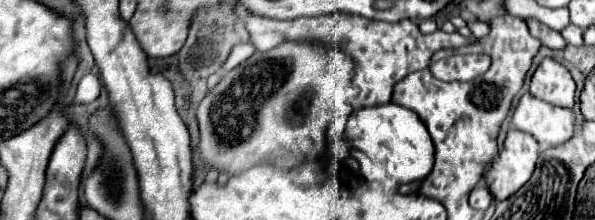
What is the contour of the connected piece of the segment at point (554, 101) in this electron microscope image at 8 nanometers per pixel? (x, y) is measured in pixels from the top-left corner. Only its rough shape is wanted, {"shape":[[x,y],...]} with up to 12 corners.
{"shape":[[547,57],[531,77],[531,95],[573,109],[575,81]]}

